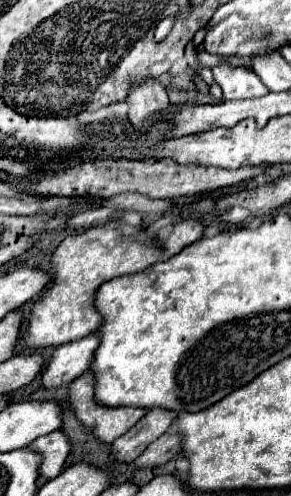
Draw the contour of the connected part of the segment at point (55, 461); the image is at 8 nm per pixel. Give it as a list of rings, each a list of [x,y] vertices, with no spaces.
[[[53,431],[49,435],[37,437],[31,445],[31,451],[41,455],[41,465],[39,465],[39,477],[43,479],[53,479],[61,473],[61,467],[67,459],[69,453],[69,443],[61,431]]]

